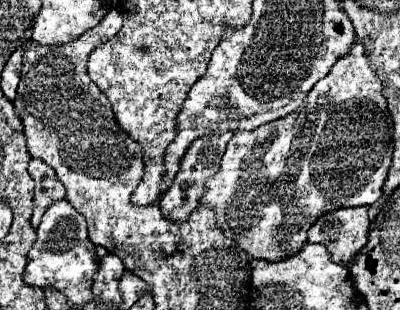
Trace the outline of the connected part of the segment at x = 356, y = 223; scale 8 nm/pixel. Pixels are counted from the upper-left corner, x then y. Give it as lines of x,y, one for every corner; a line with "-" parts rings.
343,207
343,209
321,215
317,219
317,223
313,223
313,227
307,231
307,235
309,235
309,243
323,243
337,263
349,265
353,261
355,253
367,243
369,225
371,225
371,221
367,217
367,207
353,207
353,209

